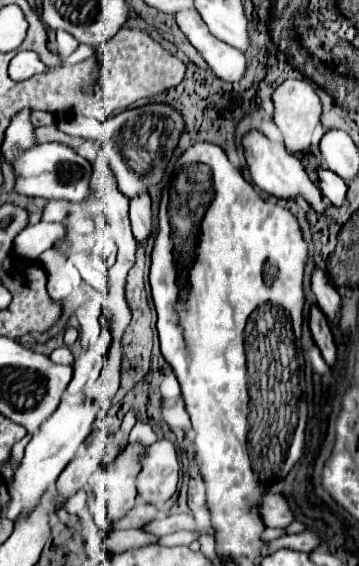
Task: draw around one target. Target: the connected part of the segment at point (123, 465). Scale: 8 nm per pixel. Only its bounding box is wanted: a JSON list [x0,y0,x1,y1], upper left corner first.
[106,444,146,522]

